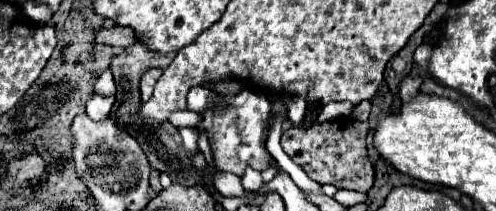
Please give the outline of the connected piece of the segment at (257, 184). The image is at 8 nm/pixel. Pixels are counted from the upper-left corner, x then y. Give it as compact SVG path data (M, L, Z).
M246 168L240 180L242 180L242 186L246 190L260 190L264 186L264 180L262 180L260 172L258 170L252 170L252 168Z

